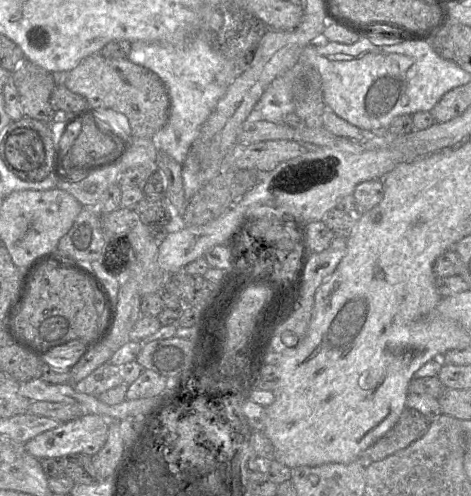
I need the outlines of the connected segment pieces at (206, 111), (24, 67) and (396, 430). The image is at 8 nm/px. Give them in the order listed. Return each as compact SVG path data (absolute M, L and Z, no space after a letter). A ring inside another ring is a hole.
M194 34L185 43L167 45L157 42L136 41L131 45L128 59L156 73L165 84L169 99L169 118L166 125L152 137L159 152L165 152L182 164L201 128L236 78L251 64L235 63L219 52L220 46L212 36Z
M24 59L11 72L11 82L16 86L24 116L54 123L61 115L51 104L56 87L52 72Z
M406 407L394 427L363 451L357 460L366 468L408 447L426 433L429 422L417 410Z

